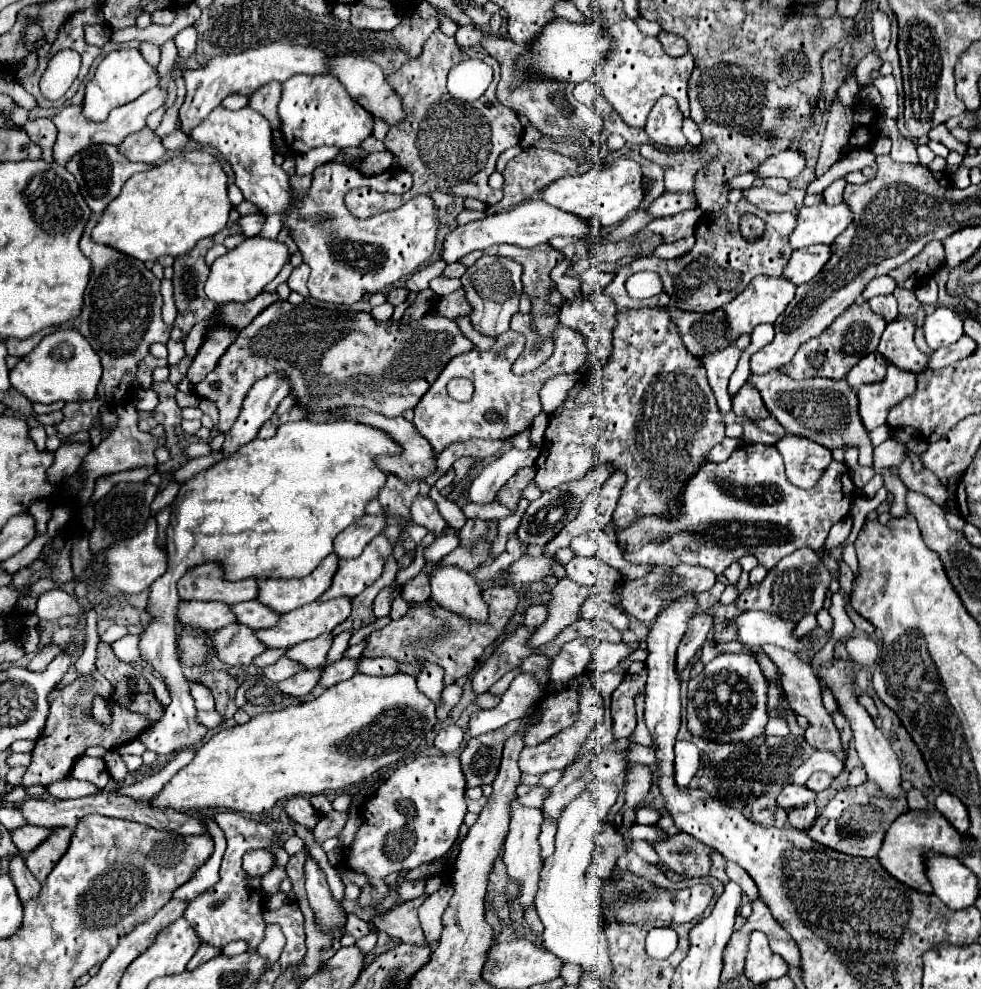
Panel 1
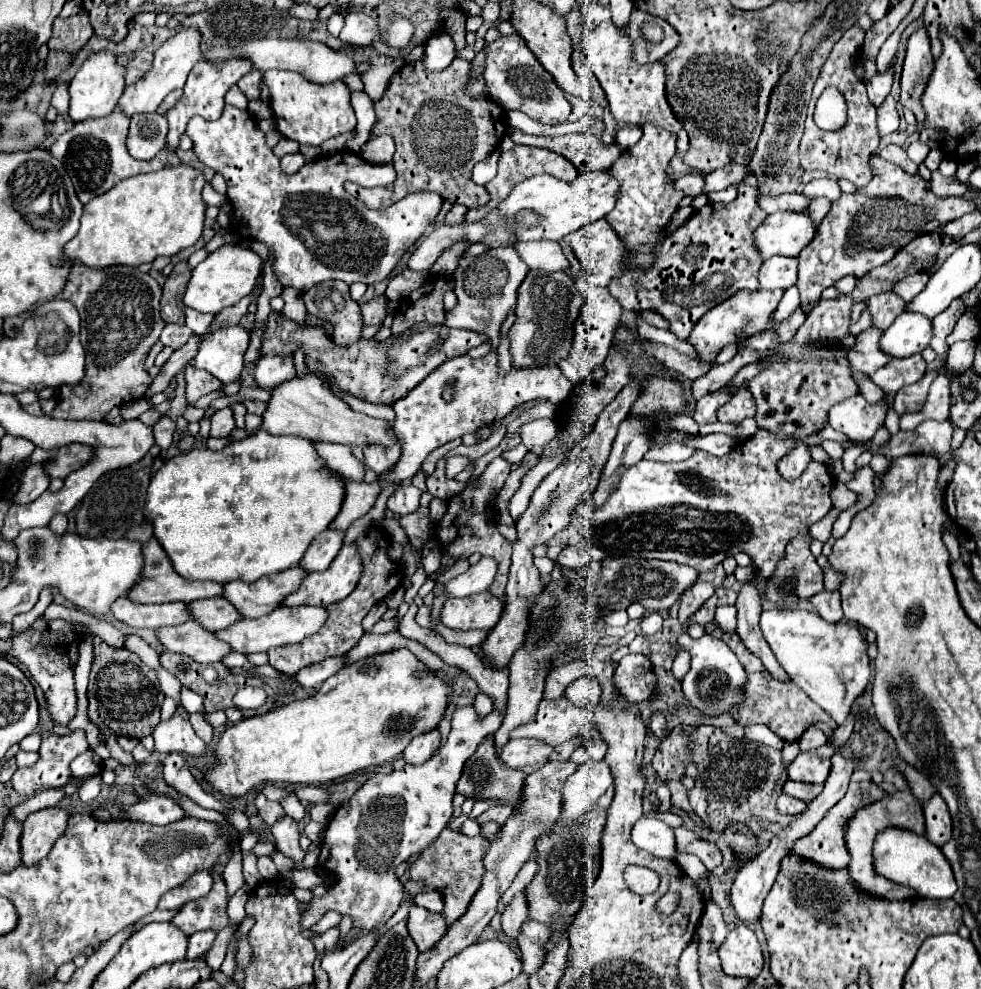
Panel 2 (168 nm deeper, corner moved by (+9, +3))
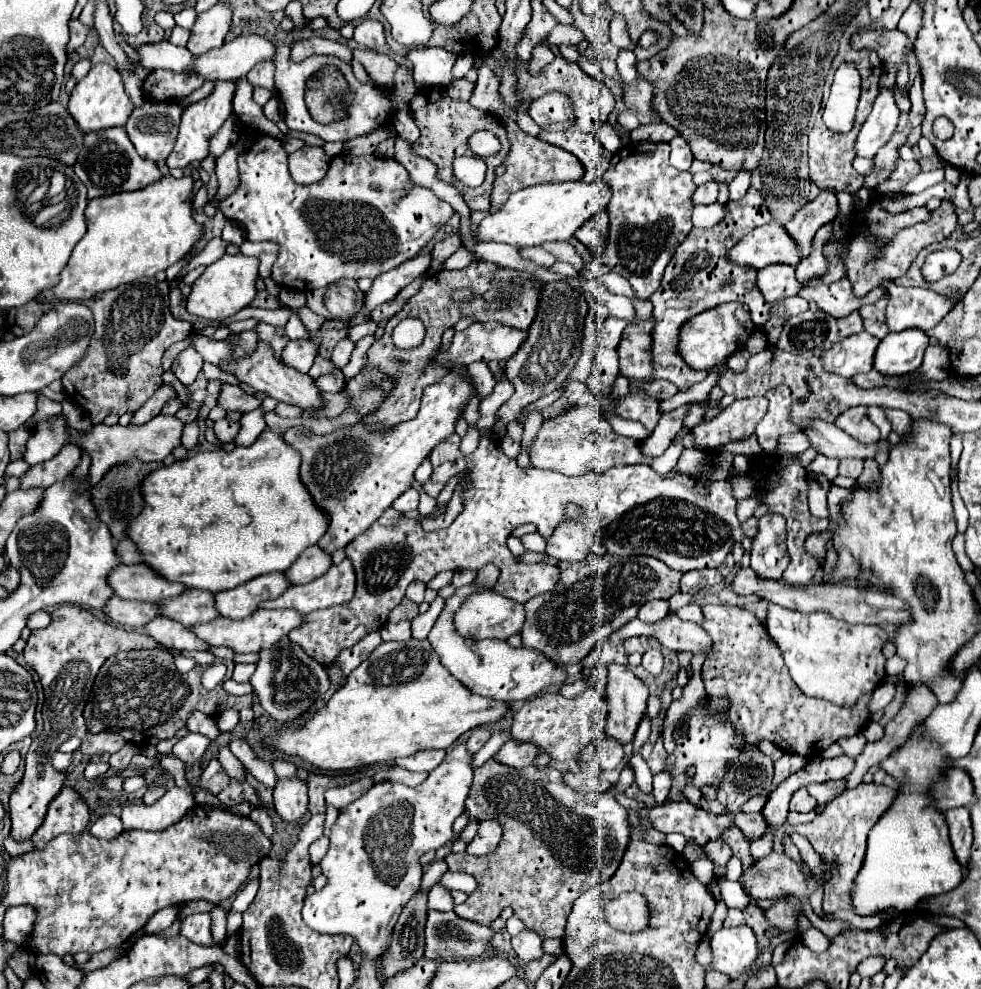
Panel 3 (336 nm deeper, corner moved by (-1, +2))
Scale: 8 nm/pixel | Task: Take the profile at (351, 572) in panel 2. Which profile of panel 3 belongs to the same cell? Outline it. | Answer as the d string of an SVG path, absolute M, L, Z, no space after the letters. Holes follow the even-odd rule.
M342 560L338 566L332 566L328 574L302 584L302 586L288 586L280 598L272 602L260 602L262 608L292 608L300 614L308 614L312 610L330 608L336 604L344 604L354 596L354 568L352 562Z

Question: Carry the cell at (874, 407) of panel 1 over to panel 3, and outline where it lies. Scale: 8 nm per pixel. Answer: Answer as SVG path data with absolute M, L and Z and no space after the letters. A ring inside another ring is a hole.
M866 406L844 410L834 424L862 444L874 444L880 438L880 430L866 416Z

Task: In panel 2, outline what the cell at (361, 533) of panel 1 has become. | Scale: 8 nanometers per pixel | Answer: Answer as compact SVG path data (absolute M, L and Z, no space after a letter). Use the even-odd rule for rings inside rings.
M336 529L322 531L308 547L304 559L300 561L300 567L304 567L306 571L324 571L342 549L344 535L346 535L344 531Z

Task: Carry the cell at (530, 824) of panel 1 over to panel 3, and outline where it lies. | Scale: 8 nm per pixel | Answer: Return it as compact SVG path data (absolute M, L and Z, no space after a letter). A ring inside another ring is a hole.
M524 930L522 934L514 936L512 938L512 948L514 948L516 956L522 962L532 962L532 960L538 960L538 958L544 956L542 938L536 932L532 932L532 930Z

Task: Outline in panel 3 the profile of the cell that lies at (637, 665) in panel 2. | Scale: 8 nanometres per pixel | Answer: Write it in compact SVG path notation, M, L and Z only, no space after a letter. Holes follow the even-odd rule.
M652 648L652 650L646 650L644 656L642 656L642 666L652 674L652 676L658 676L662 674L662 652L658 648Z

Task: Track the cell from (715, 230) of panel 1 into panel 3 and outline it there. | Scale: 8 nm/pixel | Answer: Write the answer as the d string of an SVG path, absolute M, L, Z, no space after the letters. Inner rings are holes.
M750 188L744 198L728 204L728 214L724 222L708 230L692 228L686 240L676 248L676 254L672 256L670 264L664 270L660 288L650 296L650 302L654 304L654 318L656 318L652 349L654 379L670 380L672 384L678 386L680 392L684 392L692 384L702 382L708 375L706 370L692 370L690 366L684 366L684 360L680 358L680 354L676 354L676 350L672 348L678 338L680 326L694 314L700 314L718 304L734 300L750 308L751 319L757 327L762 327L767 322L770 306L768 302L764 302L760 290L756 288L756 270L730 264L730 260L726 258L726 252L744 234L752 232L756 226L768 224L770 220L772 218L764 206L762 194Z

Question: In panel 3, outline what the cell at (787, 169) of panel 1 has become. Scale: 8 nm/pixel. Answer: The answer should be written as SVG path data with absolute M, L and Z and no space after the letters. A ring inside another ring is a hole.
M712 180L712 182L706 182L696 188L696 192L692 194L692 204L694 206L712 204L712 202L716 202L716 196L718 196L718 184Z

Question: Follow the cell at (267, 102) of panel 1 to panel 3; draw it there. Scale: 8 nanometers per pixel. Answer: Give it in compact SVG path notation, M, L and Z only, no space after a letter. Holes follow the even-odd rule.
M258 62L250 72L248 80L252 86L262 86L262 88L274 88L274 62Z

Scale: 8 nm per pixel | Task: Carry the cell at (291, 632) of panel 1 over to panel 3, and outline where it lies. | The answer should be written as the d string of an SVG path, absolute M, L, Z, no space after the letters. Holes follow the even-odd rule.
M256 610L252 618L232 620L232 618L214 618L212 622L204 622L200 626L190 626L190 630L210 646L228 646L234 652L256 652L260 648L270 648L270 644L280 642L282 636L286 636L290 630L300 626L302 614L296 610Z

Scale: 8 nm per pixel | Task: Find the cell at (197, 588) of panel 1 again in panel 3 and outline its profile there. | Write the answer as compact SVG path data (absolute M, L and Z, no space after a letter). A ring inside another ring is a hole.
M146 564L134 566L116 566L112 574L108 574L108 586L112 586L114 594L124 600L140 600L140 602L158 602L170 596L178 596L186 588L176 582L166 582Z

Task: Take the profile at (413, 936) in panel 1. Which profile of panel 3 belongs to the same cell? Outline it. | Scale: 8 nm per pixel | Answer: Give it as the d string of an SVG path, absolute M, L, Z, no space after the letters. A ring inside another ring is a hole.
M428 910L428 922L426 922L426 948L424 954L428 960L436 958L480 958L486 954L490 940L494 936L494 930L490 926L464 920L456 916L454 912L436 912Z

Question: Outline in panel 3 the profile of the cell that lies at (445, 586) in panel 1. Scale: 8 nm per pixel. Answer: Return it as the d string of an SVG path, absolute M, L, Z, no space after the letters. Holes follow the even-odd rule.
M486 590L486 592L476 592L472 596L468 596L460 610L454 614L454 628L462 638L468 640L486 640L486 638L496 638L496 640L508 640L514 634L520 634L524 624L524 606L510 602L508 598L496 594L494 590Z

